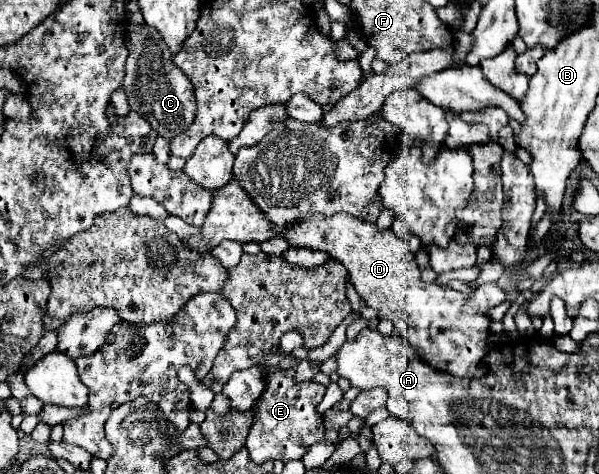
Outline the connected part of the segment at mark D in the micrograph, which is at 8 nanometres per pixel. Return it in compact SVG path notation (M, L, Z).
M310 214L308 218L286 226L280 232L290 246L324 250L350 272L352 284L368 306L378 310L380 318L388 318L400 330L400 336L414 348L420 348L422 356L434 364L444 366L454 376L480 376L482 358L488 350L488 310L504 300L504 292L494 280L484 276L474 296L464 296L458 290L438 284L426 284L420 278L420 268L408 244L400 240L392 228L382 230L374 222L358 220L350 214L320 216Z

